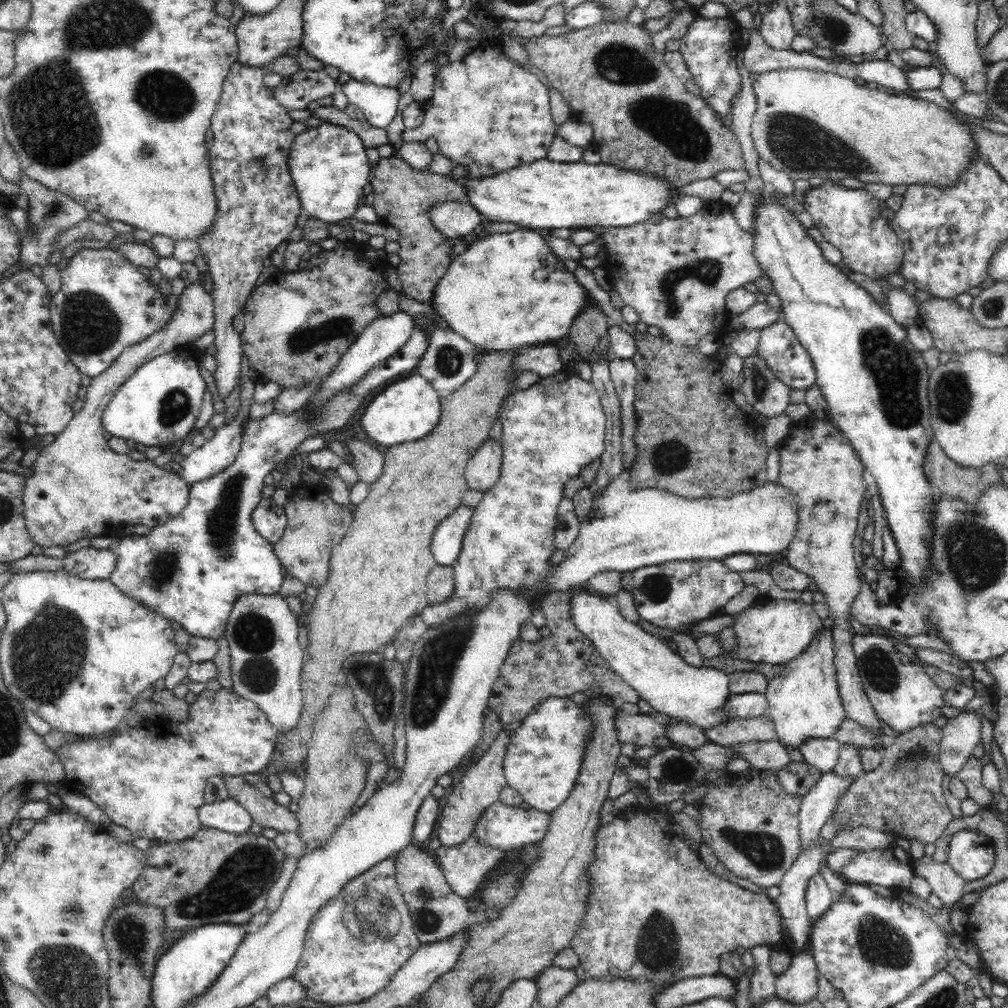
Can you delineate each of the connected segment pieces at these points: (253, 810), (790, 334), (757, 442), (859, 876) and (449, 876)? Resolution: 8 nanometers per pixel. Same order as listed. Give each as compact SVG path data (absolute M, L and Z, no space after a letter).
M222 774L222 780L226 784L230 798L236 800L240 806L244 806L260 828L274 828L280 834L300 830L298 816L290 808L276 804L272 798L266 798L256 788L252 788L242 776Z
M778 320L776 324L764 328L760 332L760 344L758 344L758 356L766 362L768 370L790 390L804 390L808 392L812 388L812 384L816 384L816 368L814 362L810 358L810 354L806 352L806 348L800 344L798 336L794 334L794 330L786 324L786 320Z
M632 332L636 342L636 354L632 362L638 368L634 416L634 448L636 458L630 468L632 490L656 488L670 492L686 500L700 498L732 498L738 492L750 492L756 486L768 482L768 454L770 448L758 426L758 422L744 410L734 406L732 392L720 380L720 362L716 356L704 356L698 348L688 350L664 340L662 336L650 336L648 332Z
M890 846L884 850L860 848L860 856L854 864L840 872L840 878L844 882L858 882L866 886L890 886L898 894L908 890L910 882L914 880L912 856L898 846Z
M470 836L470 838L468 838L464 844L460 844L460 846L450 846L450 848L440 846L440 848L436 850L436 862L438 862L438 866L440 866L440 870L442 870L448 886L452 888L452 892L454 892L456 896L460 896L460 898L464 898L464 900L470 898L470 896L474 894L474 890L480 890L480 888L484 886L482 880L486 878L486 874L488 874L494 866L500 866L500 860L502 860L504 856L506 856L506 852L502 852L502 850L494 850L494 848L480 846L474 836Z

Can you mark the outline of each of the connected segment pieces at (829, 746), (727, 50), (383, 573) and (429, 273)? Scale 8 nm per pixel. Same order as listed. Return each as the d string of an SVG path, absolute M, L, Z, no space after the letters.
M830 736L830 738L808 738L808 740L804 740L804 744L798 746L798 750L802 752L802 758L810 766L816 766L820 772L830 774L838 762L838 758L840 758L840 746L842 744L834 736Z
M698 18L688 28L688 34L682 38L680 46L680 52L696 84L702 90L704 102L724 120L730 118L730 100L740 90L740 74L738 74L740 68L736 64L736 56L742 46L740 30L742 24L738 24L738 20L734 18Z
M520 348L520 350L508 350L508 352L486 352L486 354L480 354L478 360L476 360L476 372L470 376L470 380L466 380L458 390L450 392L448 396L440 396L440 422L436 424L436 428L424 436L422 440L414 440L414 442L404 442L404 444L398 444L398 446L392 446L388 448L388 452L384 452L384 468L382 468L382 474L376 478L376 482L370 484L370 494L368 498L356 506L354 510L354 522L348 530L348 534L344 536L344 540L334 548L332 552L332 560L330 560L330 580L324 588L320 588L318 592L318 598L308 606L308 614L304 618L304 626L310 630L310 648L304 652L304 666L302 666L302 696L304 696L304 708L302 708L302 716L300 716L300 722L298 726L292 730L292 732L286 732L286 734L278 734L276 736L276 750L272 754L272 760L268 764L268 768L264 772L260 772L260 776L268 776L268 774L278 774L278 770L282 768L288 768L288 770L300 770L300 762L304 762L308 758L308 750L310 750L310 732L312 732L312 724L316 724L318 716L322 714L322 710L328 706L328 700L336 694L338 686L346 686L348 680L344 678L344 672L342 672L342 664L352 656L352 654L358 654L358 652L378 652L378 648L382 648L384 644L388 644L396 632L414 616L420 616L424 608L428 608L428 584L430 584L430 574L434 572L434 568L438 566L436 560L434 560L434 554L432 554L432 538L434 538L434 532L436 532L436 526L446 520L458 506L462 506L462 496L464 492L468 490L468 480L466 480L466 466L468 466L468 460L474 456L474 452L490 438L490 430L492 426L500 420L500 410L504 408L504 402L506 398L512 394L514 390L514 384L518 380L518 372L512 370L512 364L516 360L516 356L520 356L522 352L526 352L526 348Z
M380 158L376 164L370 164L368 184L374 190L374 212L378 216L378 224L386 224L398 230L398 258L400 264L394 270L394 280L398 280L400 290L414 298L416 302L428 304L434 296L434 288L444 278L448 266L452 264L452 248L448 244L448 236L434 228L430 214L436 206L458 202L466 204L464 190L450 176L440 176L434 172L416 172L402 158Z

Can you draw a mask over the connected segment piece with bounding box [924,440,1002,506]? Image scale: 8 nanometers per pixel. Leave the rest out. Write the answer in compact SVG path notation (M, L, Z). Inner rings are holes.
M932 440L928 446L924 474L938 494L950 496L952 500L960 500L968 506L974 506L992 484L1002 484L998 464L988 464L984 468L962 468L946 456L936 440Z

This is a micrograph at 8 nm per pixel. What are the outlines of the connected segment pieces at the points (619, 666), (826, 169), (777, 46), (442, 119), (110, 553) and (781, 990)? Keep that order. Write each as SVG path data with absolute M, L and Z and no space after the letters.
M570 592L570 618L578 632L582 632L610 664L616 676L634 688L642 700L650 702L656 714L678 718L702 730L730 720L724 714L724 704L730 696L730 676L724 676L724 672L716 668L694 668L686 664L664 640L658 640L652 634L646 634L638 624L628 622L612 598L594 592Z
M778 70L778 72L766 72L760 76L754 76L754 92L758 96L758 112L754 116L752 124L752 140L754 148L758 150L758 156L764 158L770 166L784 170L792 180L798 178L812 178L818 176L822 180L834 180L840 182L844 178L858 178L866 184L886 184L886 186L934 186L934 188L950 188L956 186L962 178L962 174L972 166L976 156L980 154L980 146L976 142L974 124L970 120L962 118L958 110L944 110L936 102L926 102L922 98L910 98L910 96L894 96L892 92L878 92L870 90L866 86L858 86L854 80L840 78L834 74L822 74L822 72L808 72L808 70Z
M774 4L770 12L762 18L760 28L762 38L768 42L774 50L792 50L792 40L798 36L796 28L792 24L792 18L788 14L788 8L782 4Z
M476 46L470 54L454 64L444 64L438 70L434 94L422 104L424 122L416 128L402 128L400 146L416 142L426 144L426 140L436 140L440 154L452 158L458 164L470 166L470 176L492 176L510 168L532 164L536 160L548 160L548 150L558 136L558 126L552 124L550 116L550 92L530 74L526 68L518 66L508 56L494 54L488 46Z
M82 548L66 556L66 572L84 580L110 580L118 564L118 552L114 548Z
M804 948L800 954L792 956L790 968L776 978L776 996L792 1004L814 1000L818 996L818 974L814 952Z

